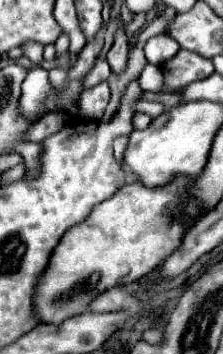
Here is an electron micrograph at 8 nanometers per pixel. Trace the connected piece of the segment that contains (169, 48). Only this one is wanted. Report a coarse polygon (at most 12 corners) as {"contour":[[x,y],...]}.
{"contour":[[167,34],[147,40],[145,56],[161,66],[181,46]]}

